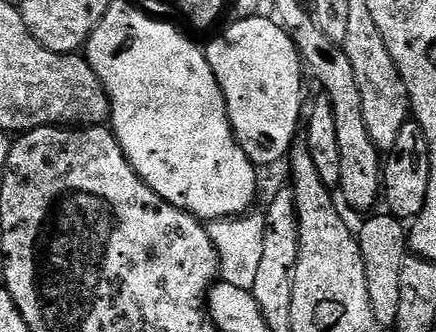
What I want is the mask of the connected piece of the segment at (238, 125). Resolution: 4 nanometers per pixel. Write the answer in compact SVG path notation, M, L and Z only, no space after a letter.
M261 18L233 19L230 27L222 35L215 36L210 41L209 47L204 48L207 61L219 81L219 89L225 98L233 133L237 136L241 148L249 154L250 161L255 165L277 163L280 159L282 162L288 156L298 138L299 128L303 123L303 112L307 107L305 79L301 76L301 71L303 72L301 52L280 22L272 18L271 20Z

